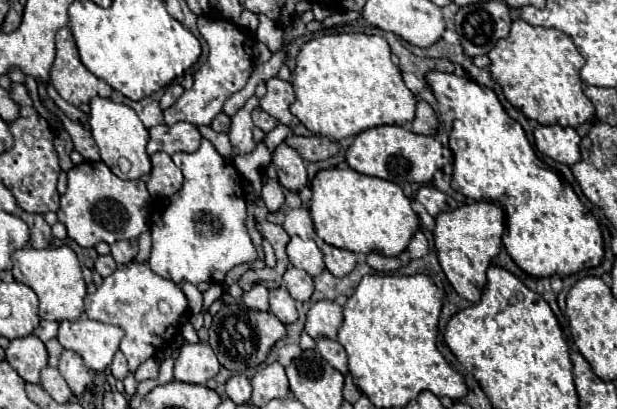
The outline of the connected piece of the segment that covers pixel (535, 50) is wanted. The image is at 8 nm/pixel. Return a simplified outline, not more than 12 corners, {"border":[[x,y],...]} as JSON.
{"border":[[517,17],[489,53],[505,99],[541,125],[593,119],[569,35]]}

